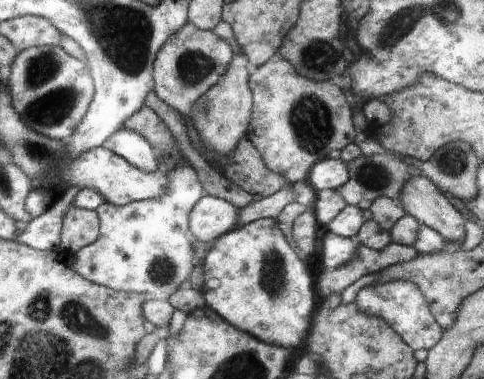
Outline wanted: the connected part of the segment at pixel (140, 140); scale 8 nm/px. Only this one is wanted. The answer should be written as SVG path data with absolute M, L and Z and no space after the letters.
M126 127L113 133L109 148L145 172L154 171L159 166L152 144L141 133Z

